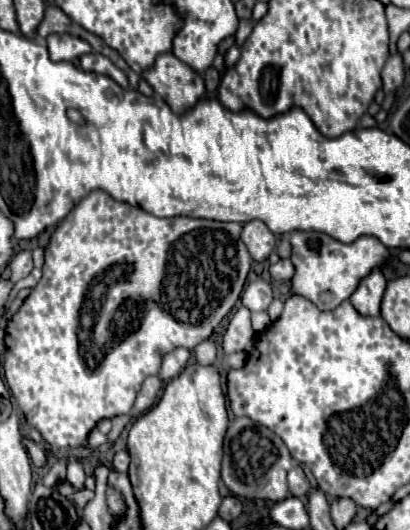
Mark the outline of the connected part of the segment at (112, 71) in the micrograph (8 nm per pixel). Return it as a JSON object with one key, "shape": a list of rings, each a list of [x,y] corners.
{"shape":[[[85,54],[79,58],[81,62],[81,68],[87,70],[87,72],[97,72],[97,74],[105,74],[109,78],[113,78],[121,88],[127,88],[129,82],[127,82],[127,76],[103,54]]]}

